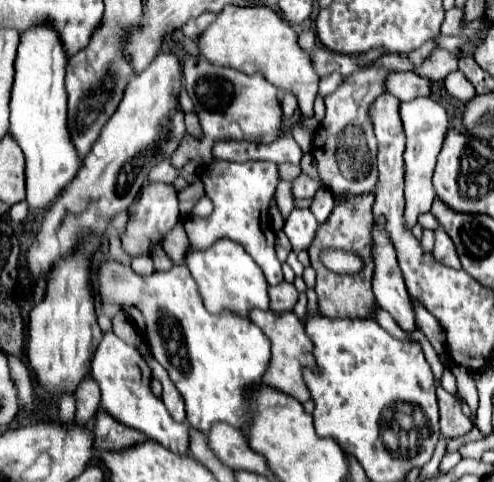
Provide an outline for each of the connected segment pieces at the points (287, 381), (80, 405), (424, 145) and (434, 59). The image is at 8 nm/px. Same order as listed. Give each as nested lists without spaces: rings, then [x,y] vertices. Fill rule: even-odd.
[[[260,308],[250,310],[250,320],[268,336],[270,346],[272,346],[270,364],[262,376],[262,382],[294,396],[302,404],[310,400],[310,392],[302,380],[302,368],[314,364],[314,358],[312,358],[312,342],[304,332],[304,324],[294,316],[294,312],[284,312],[282,316],[278,316],[270,310],[260,310]]]
[[[90,376],[84,378],[84,382],[78,386],[76,396],[76,416],[74,422],[78,426],[84,426],[94,412],[98,412],[100,406],[100,390],[98,384],[94,384],[94,380],[90,380]]]
[[[420,96],[420,98],[414,98],[410,102],[402,102],[398,112],[400,112],[400,120],[404,124],[404,132],[406,132],[406,152],[404,152],[406,208],[404,208],[404,222],[406,222],[406,228],[414,228],[418,214],[428,212],[432,202],[434,202],[432,172],[434,172],[436,156],[438,156],[442,140],[444,140],[444,132],[448,128],[448,116],[446,116],[446,110],[428,96]]]
[[[434,50],[432,56],[418,68],[418,74],[430,80],[444,80],[444,76],[458,68],[458,56],[448,50]]]

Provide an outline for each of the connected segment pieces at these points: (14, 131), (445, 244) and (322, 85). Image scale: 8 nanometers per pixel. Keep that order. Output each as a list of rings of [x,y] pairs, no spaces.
[[[40,26],[28,30],[20,40],[10,100],[10,134],[26,156],[26,202],[30,218],[36,220],[46,212],[46,206],[72,182],[80,168],[80,156],[70,140],[70,130],[66,124],[66,56],[58,34],[48,26]]]
[[[438,228],[438,230],[434,230],[434,238],[436,238],[436,244],[432,250],[434,260],[438,260],[440,264],[450,266],[454,270],[460,270],[462,266],[460,266],[460,260],[458,260],[458,254],[456,254],[456,248],[454,248],[450,236],[442,228]]]
[[[332,73],[331,75],[322,78],[319,82],[318,95],[326,97],[338,88],[342,83],[343,76],[340,73]]]

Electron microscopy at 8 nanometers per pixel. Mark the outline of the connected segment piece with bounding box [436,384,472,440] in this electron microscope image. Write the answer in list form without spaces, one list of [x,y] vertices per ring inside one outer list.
[[[436,384],[438,406],[440,406],[440,434],[444,440],[462,438],[472,430],[472,422],[462,414],[460,402]]]

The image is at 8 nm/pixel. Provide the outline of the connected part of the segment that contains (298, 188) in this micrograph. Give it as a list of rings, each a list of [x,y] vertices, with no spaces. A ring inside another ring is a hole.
[[[302,174],[300,178],[296,178],[292,182],[292,194],[294,194],[294,198],[312,198],[316,190],[318,190],[316,182],[312,182],[306,174]]]

